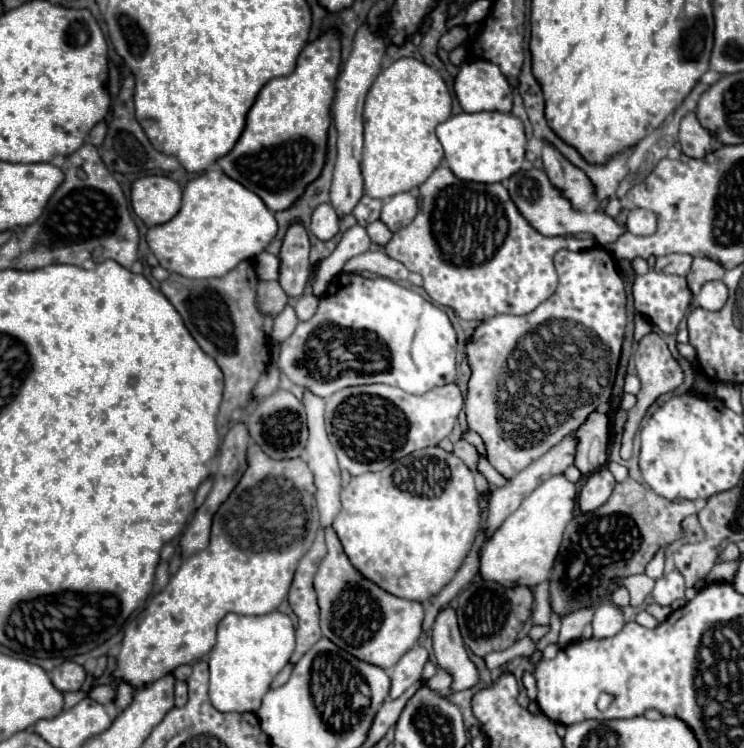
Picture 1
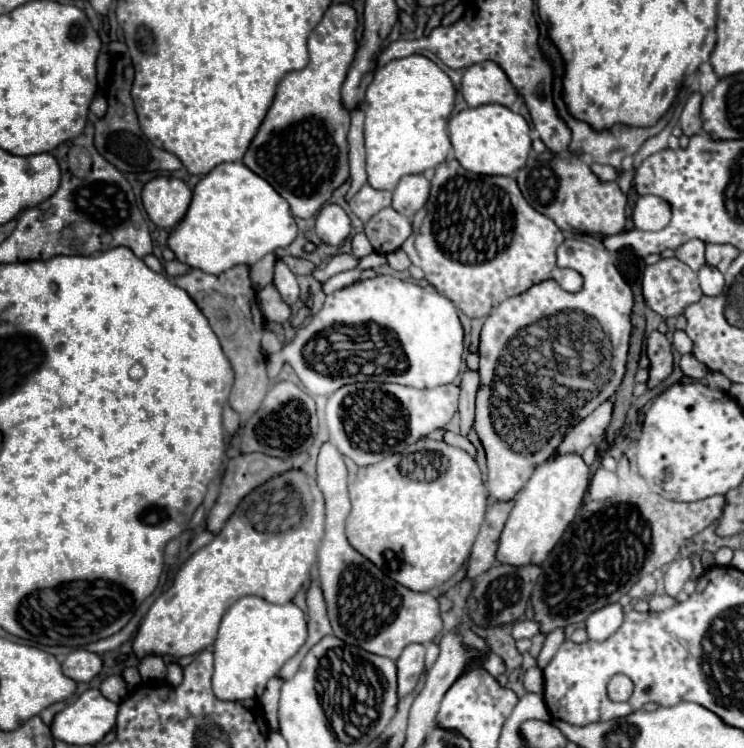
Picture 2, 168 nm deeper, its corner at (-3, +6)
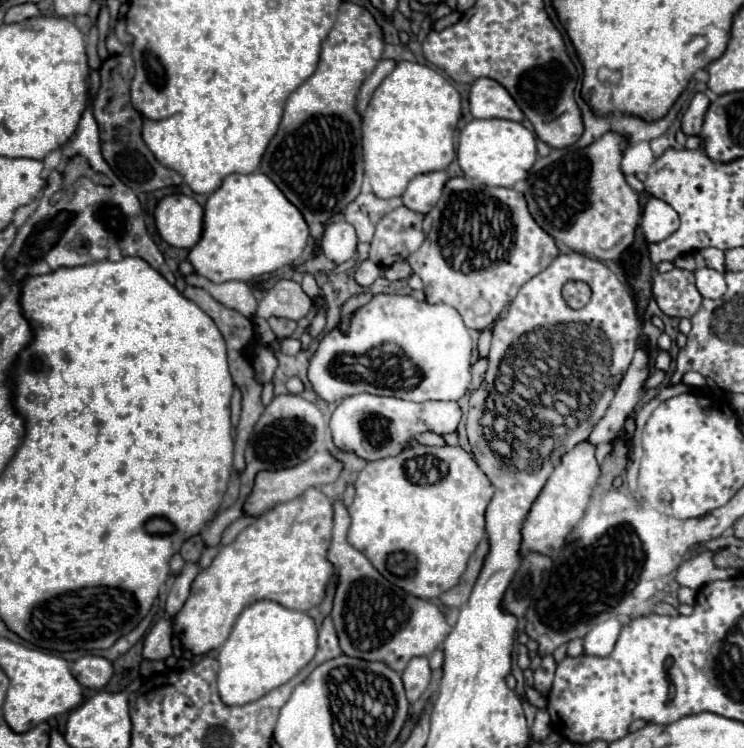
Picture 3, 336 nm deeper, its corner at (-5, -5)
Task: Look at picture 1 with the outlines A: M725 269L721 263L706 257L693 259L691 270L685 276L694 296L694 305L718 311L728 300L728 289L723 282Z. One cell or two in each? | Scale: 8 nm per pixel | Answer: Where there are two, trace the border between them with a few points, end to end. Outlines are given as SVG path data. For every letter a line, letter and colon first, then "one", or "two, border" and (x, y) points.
A: two, border (722, 280), (708, 280), (694, 297)

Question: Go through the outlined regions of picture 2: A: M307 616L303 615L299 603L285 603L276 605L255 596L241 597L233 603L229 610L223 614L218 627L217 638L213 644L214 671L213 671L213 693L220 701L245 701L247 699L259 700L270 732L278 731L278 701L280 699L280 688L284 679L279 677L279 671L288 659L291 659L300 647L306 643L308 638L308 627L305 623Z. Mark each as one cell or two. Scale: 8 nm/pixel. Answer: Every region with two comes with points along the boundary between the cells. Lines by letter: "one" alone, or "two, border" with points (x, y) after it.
A: two, border (277, 676), (273, 676), (266, 683), (260, 700)

